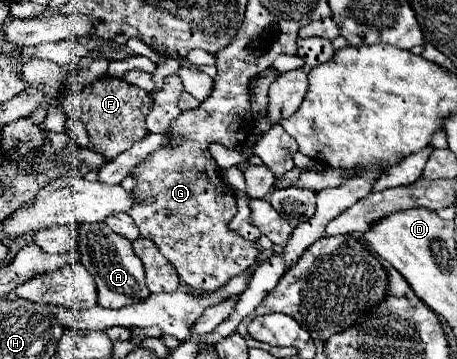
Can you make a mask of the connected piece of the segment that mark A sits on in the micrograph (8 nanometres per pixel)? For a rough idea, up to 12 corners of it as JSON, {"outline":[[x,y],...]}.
{"outline":[[83,223],[81,263],[101,307],[147,297],[141,261],[105,223]]}

